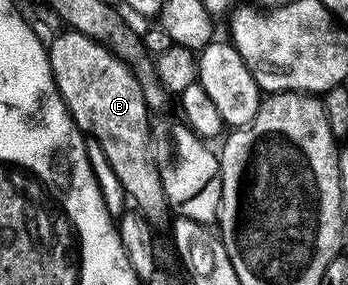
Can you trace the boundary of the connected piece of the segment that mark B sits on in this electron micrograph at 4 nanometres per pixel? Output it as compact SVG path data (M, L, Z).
M66 29L63 35L55 37L54 44L49 44L50 68L79 131L100 141L100 149L104 149L133 206L157 221L168 215L168 204L164 185L160 185L158 165L152 158L152 115L146 94L142 92L139 76L134 76L133 69L104 44L82 31Z

